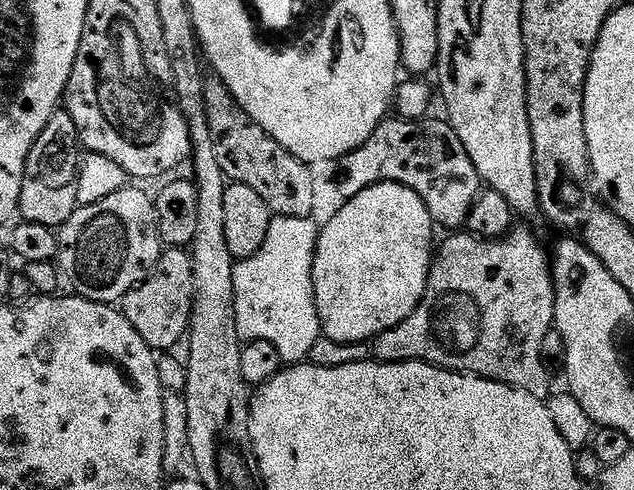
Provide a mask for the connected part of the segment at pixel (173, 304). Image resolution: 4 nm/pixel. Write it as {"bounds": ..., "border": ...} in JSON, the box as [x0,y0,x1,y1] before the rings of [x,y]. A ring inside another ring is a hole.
{"bounds":[120,247,194,351],"border":[[[170,247],[163,252],[154,272],[120,302],[120,308],[136,327],[140,339],[155,351],[170,351],[178,340],[187,336],[194,306],[194,259],[185,248]]]}

